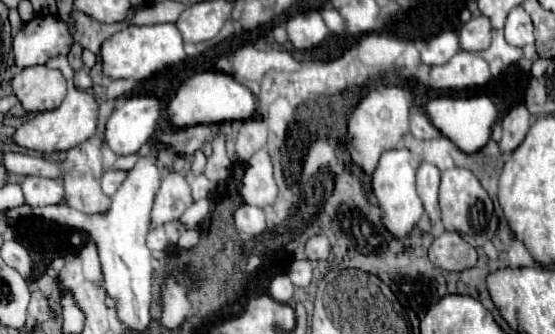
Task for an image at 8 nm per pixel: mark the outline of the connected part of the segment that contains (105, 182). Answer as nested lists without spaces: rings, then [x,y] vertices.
[[[116,170],[104,172],[104,176],[102,176],[102,192],[106,196],[114,196],[124,178],[126,178],[126,172],[116,172]]]

